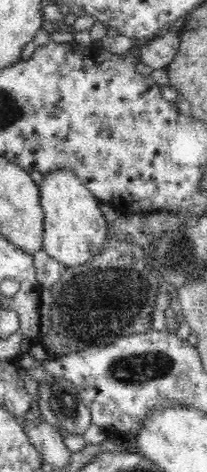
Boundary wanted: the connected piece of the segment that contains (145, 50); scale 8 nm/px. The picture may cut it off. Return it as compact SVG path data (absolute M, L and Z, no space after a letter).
M173 27L164 35L153 37L139 49L140 58L153 69L166 69L180 49L180 34Z

